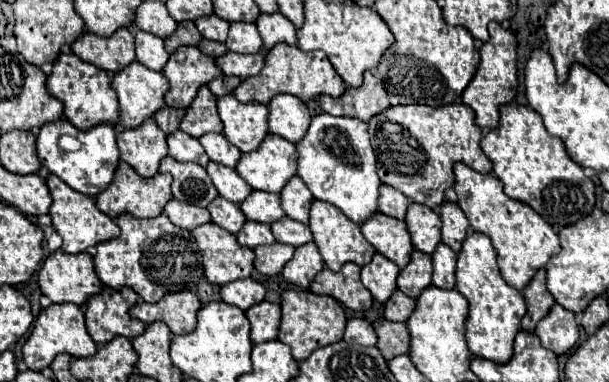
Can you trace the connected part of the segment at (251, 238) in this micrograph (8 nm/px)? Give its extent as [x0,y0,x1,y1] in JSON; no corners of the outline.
[236,221,274,247]

